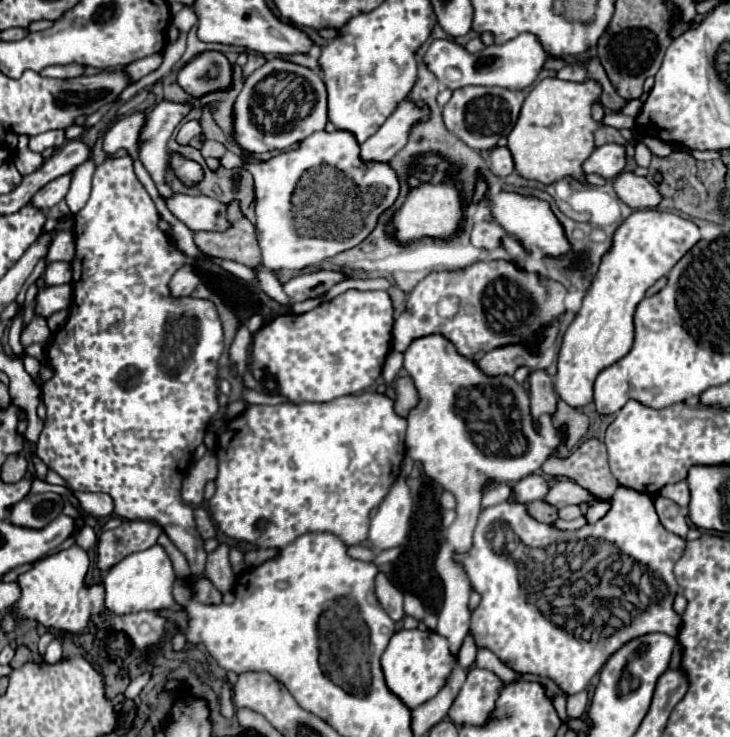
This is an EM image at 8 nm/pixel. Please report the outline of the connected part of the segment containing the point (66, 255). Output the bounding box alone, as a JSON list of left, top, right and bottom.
[46,229,76,264]

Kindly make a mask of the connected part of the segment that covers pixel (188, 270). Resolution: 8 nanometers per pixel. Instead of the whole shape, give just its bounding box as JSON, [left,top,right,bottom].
[170,263,200,297]

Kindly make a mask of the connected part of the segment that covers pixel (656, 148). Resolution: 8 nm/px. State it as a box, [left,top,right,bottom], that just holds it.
[643,136,673,158]

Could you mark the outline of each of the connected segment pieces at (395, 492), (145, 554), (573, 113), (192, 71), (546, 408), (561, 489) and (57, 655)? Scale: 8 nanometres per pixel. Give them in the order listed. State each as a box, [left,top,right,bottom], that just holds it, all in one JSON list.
[[368,477,412,551],[104,545,180,615],[508,77,600,185],[178,51,232,99],[528,369,558,429],[544,479,594,509],[44,639,62,663]]

